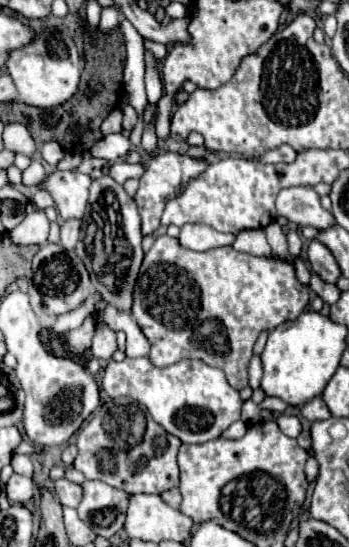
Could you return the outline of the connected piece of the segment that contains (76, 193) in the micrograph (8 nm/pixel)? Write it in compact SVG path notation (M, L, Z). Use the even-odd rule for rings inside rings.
M53 170L39 188L47 190L57 206L57 212L63 220L69 218L83 218L83 212L87 208L87 196L89 196L89 184L91 178L87 174L75 174L75 172L61 172Z

